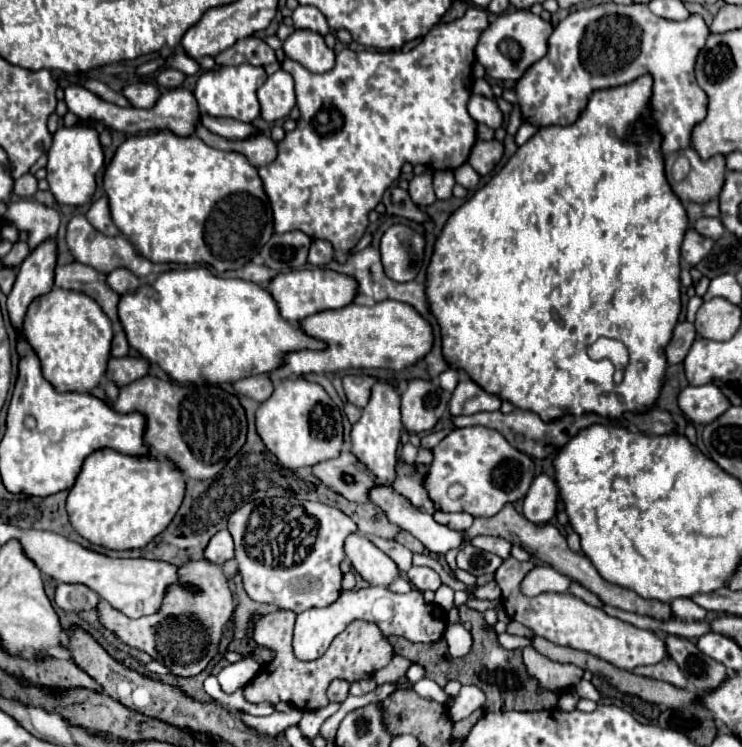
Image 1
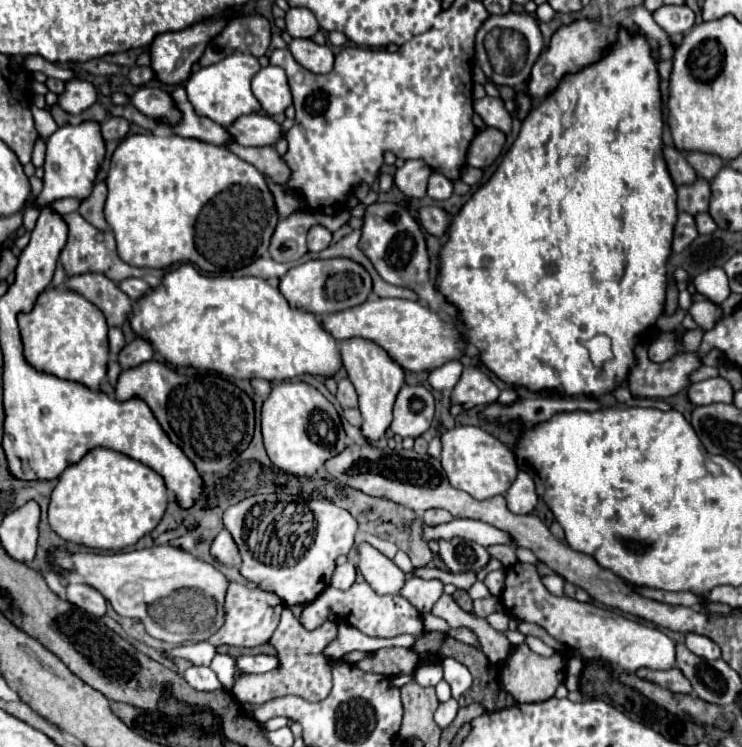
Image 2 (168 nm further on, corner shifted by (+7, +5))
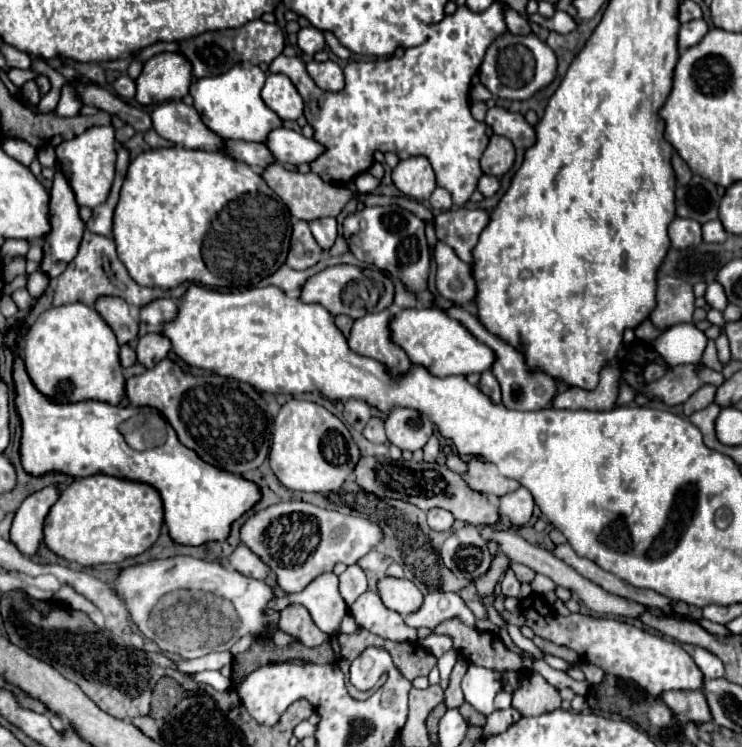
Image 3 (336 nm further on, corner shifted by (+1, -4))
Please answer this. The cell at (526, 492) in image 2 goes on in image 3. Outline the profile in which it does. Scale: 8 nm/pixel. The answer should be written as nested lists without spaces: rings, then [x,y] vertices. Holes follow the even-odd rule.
[[[520,486],[516,492],[512,494],[506,494],[500,498],[500,512],[502,516],[508,516],[512,524],[516,526],[524,526],[530,518],[532,518],[532,512],[534,512],[534,498],[532,494]]]

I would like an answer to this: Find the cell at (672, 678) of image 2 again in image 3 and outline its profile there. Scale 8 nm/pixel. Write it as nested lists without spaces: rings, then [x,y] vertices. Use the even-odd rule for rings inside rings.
[[[666,690],[660,700],[682,720],[682,722],[706,722],[710,720],[710,708],[702,690]]]

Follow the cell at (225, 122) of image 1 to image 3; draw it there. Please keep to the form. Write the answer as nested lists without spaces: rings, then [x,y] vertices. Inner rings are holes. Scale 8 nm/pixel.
[[[284,126],[272,130],[264,144],[270,148],[280,164],[296,166],[302,162],[312,162],[322,154],[322,146],[318,142],[314,142],[312,138],[304,138],[302,134]]]

